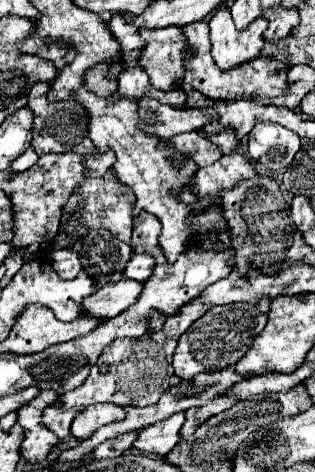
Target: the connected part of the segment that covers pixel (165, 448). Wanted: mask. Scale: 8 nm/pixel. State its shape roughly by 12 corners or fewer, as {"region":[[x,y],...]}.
{"region":[[185,414],[151,424],[133,446],[147,454],[167,456],[179,442]]}

